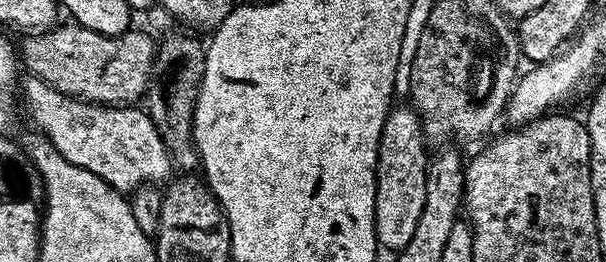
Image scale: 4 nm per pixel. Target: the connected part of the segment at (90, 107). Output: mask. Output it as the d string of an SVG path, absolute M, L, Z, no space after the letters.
M35 76L21 81L20 104L21 107L22 104L26 107L31 122L42 131L39 133L50 141L50 144L60 152L65 160L72 162L72 166L80 166L92 174L102 176L104 182L108 182L108 186L112 186L118 192L130 194L135 188L141 188L142 185L151 182L165 181L171 175L169 172L172 172L172 161L166 150L166 143L160 138L150 113L141 107L107 106L90 104L87 100L76 100L74 97L48 86Z

